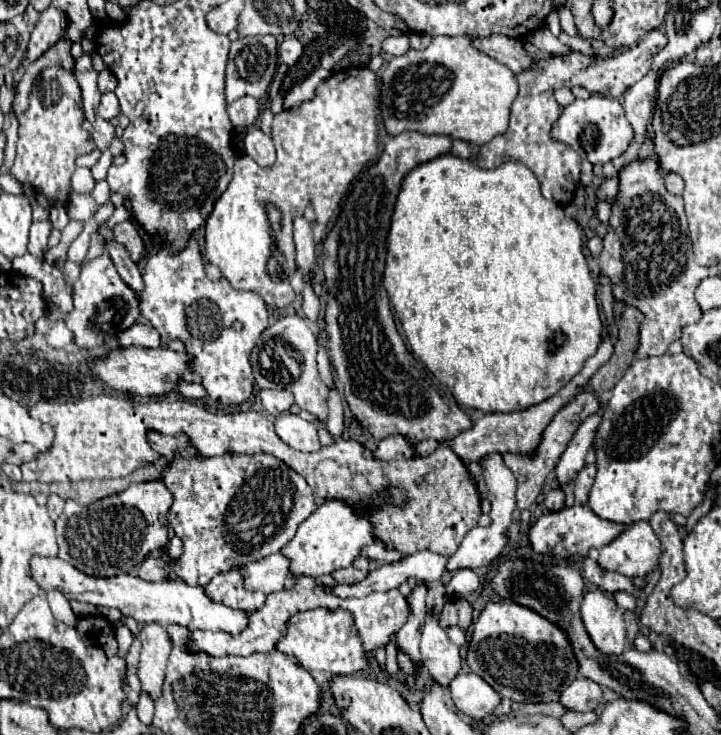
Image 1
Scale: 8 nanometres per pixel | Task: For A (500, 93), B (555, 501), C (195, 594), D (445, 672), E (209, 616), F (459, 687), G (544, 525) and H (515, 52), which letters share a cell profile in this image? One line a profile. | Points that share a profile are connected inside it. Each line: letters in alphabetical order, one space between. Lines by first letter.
A
B
C E
D
F
G
H

